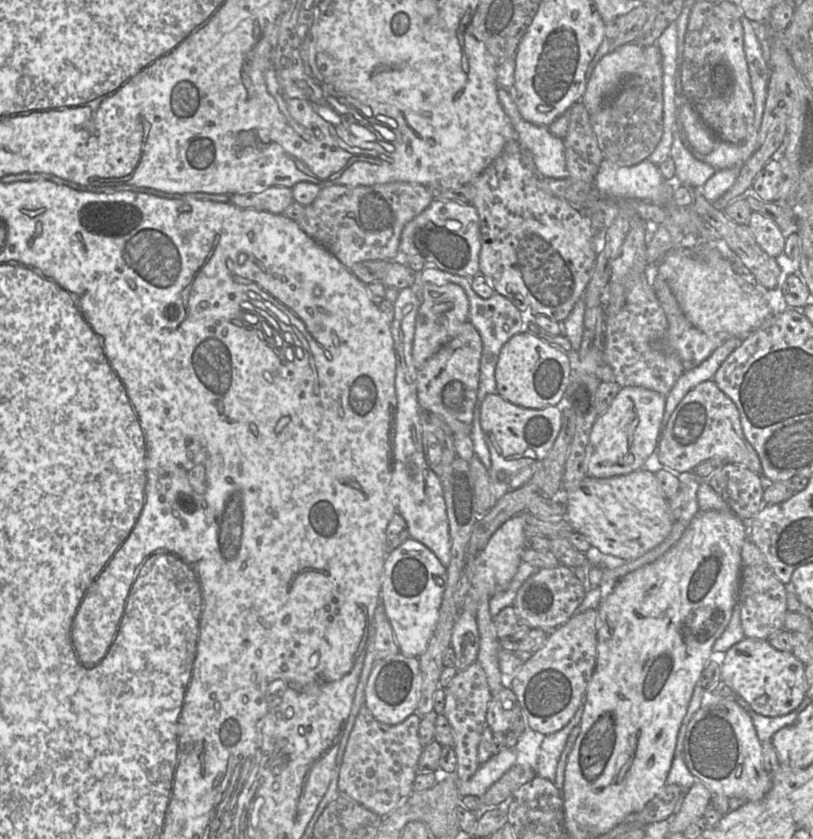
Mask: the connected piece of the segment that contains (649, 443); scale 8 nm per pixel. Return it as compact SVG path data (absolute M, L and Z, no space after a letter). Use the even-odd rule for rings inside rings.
M638 386L621 387L609 408L597 416L590 431L587 476L609 478L642 469L659 442L666 397Z

